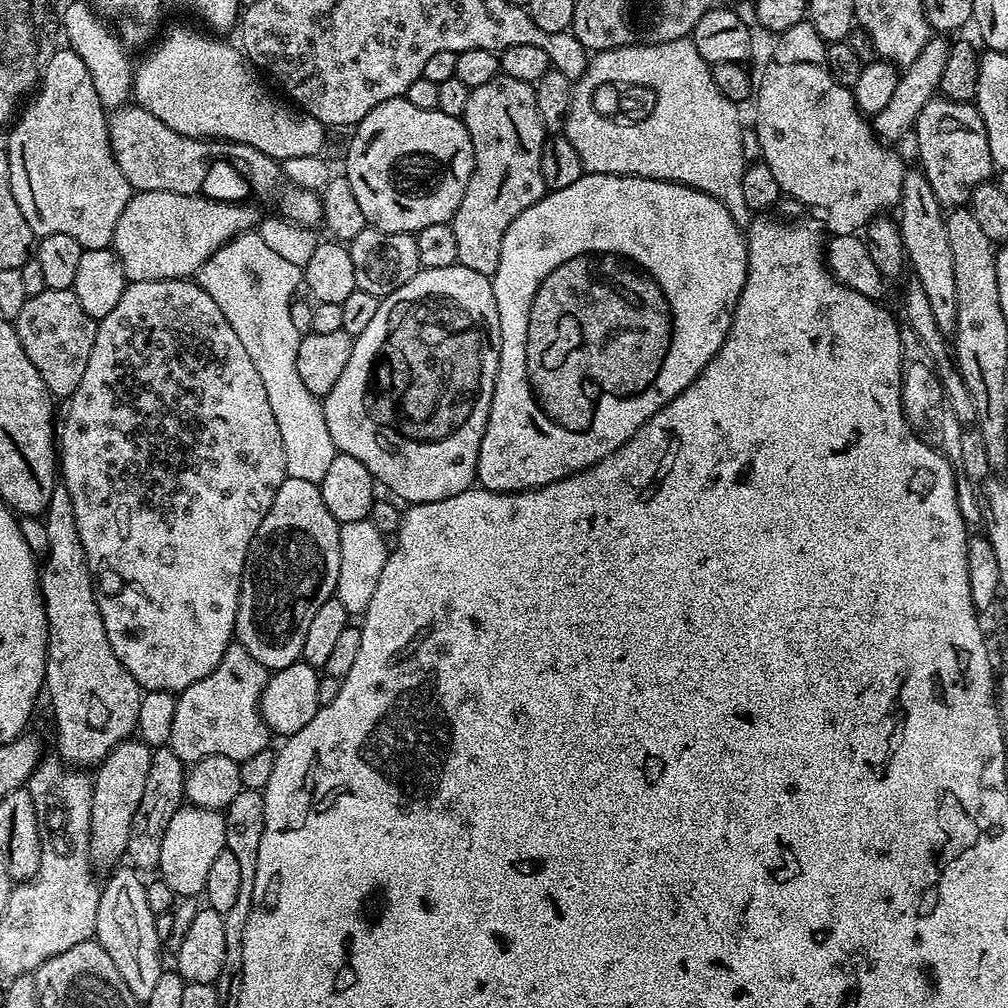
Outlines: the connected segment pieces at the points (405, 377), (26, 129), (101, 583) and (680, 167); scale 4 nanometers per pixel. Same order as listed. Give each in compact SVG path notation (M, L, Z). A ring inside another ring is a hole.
M458 263L442 266L442 270L421 268L414 278L410 278L410 282L406 282L406 286L398 286L394 294L381 299L378 314L374 314L370 326L366 326L366 330L362 330L362 334L353 339L350 362L346 362L346 370L342 370L338 382L334 382L334 390L330 390L330 394L323 397L326 426L330 429L330 438L334 438L337 453L358 458L358 462L362 462L362 466L370 470L372 479L377 485L385 484L397 501L408 500L409 505L438 502L442 498L462 494L473 487L476 480L478 450L490 414L499 365L500 323L491 279L478 274L478 270L470 270Z
M61 46L49 58L48 65L43 65L38 91L27 104L11 125L12 133L6 145L10 158L10 190L14 194L14 202L18 202L18 210L22 210L26 222L30 222L30 230L37 237L70 234L70 238L83 248L109 247L114 238L114 226L118 226L118 218L122 218L134 190L126 182L126 174L122 174L112 153L108 137L109 113L94 90L94 81L90 78L86 62L82 62L82 58L78 58L71 48Z
M195 279L134 280L129 283L127 290L122 294L118 306L114 306L114 310L110 310L110 314L106 314L106 318L99 320L94 338L94 350L90 350L90 362L86 362L86 374L82 377L78 390L74 390L74 394L70 397L69 404L72 405L68 408L64 429L61 432L59 429L58 432L58 470L62 475L62 486L67 489L70 494L70 502L74 506L74 522L78 526L78 538L82 542L82 550L88 559L88 569L92 572L98 610L102 614L102 622L106 626L106 638L110 638L110 646L114 650L118 662L122 662L122 666L126 666L126 670L130 670L130 674L139 682L145 693L164 691L179 694L182 690L186 690L186 686L194 686L194 682L206 678L206 674L210 674L210 670L214 670L214 666L218 666L218 662L222 662L222 654L226 654L229 644L233 643L236 615L240 605L240 583L244 573L244 563L248 557L248 547L258 526L262 526L262 518L266 518L270 506L274 506L274 494L278 494L278 486L282 486L282 482L288 476L286 454L282 450L282 434L278 434L278 422L274 422L274 410L270 410L270 401L266 398L266 386L262 386L262 378L258 374L258 370L254 370L254 362L250 362L250 354L246 354L238 334L234 334L230 322L226 322L226 314L222 314L222 310L218 310L214 298L210 298L210 294L206 294L206 290L202 290L202 286L197 284Z
M691 39L631 44L595 53L589 59L588 69L572 85L572 102L562 135L578 150L585 173L641 176L647 180L685 184L722 202L736 224L748 226L753 223L754 213L746 206L746 197L742 194L746 159L740 111L733 100L714 86L712 65L698 54Z

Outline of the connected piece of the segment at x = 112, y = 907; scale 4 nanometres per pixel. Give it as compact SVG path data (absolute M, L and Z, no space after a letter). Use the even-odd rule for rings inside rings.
M120 866L111 873L108 881L103 881L98 902L95 939L114 958L122 982L130 986L130 994L139 1000L148 1000L162 971L160 965L160 944L162 937L156 929L156 916L146 902L146 884L141 873L131 866Z

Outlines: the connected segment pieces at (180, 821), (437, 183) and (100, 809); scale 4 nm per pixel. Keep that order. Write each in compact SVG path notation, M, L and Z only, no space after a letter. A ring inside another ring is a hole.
M185 803L170 818L170 826L166 826L166 838L162 838L162 858L158 869L159 879L165 880L170 890L180 898L196 898L201 895L206 886L206 878L210 874L210 865L218 854L225 852L226 822L223 815L215 808L199 808L193 804Z
M401 98L374 106L374 110L355 125L353 132L356 133L348 144L343 171L371 227L384 232L415 234L426 226L451 221L474 170L474 146L461 117L436 110L418 110L418 106L410 106L407 98Z
M139 738L123 740L104 760L101 760L94 772L92 781L91 828L88 831L88 854L97 869L117 867L125 859L130 842L130 825L138 811L138 802L146 790L146 777L150 775L150 762L153 749Z

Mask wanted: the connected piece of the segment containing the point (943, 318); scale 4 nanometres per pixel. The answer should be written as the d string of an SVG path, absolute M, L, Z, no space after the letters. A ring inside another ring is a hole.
M905 171L899 181L898 223L904 243L904 255L910 265L910 272L922 282L938 326L946 334L952 334L955 333L958 318L958 285L954 282L954 254L950 254L950 238L946 234L946 209L938 202L938 194L934 194L934 186L930 186L923 171L915 171Z

